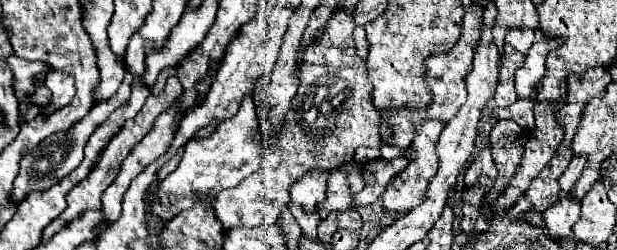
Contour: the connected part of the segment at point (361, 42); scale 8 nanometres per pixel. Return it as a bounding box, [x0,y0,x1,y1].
[355,27,369,59]

